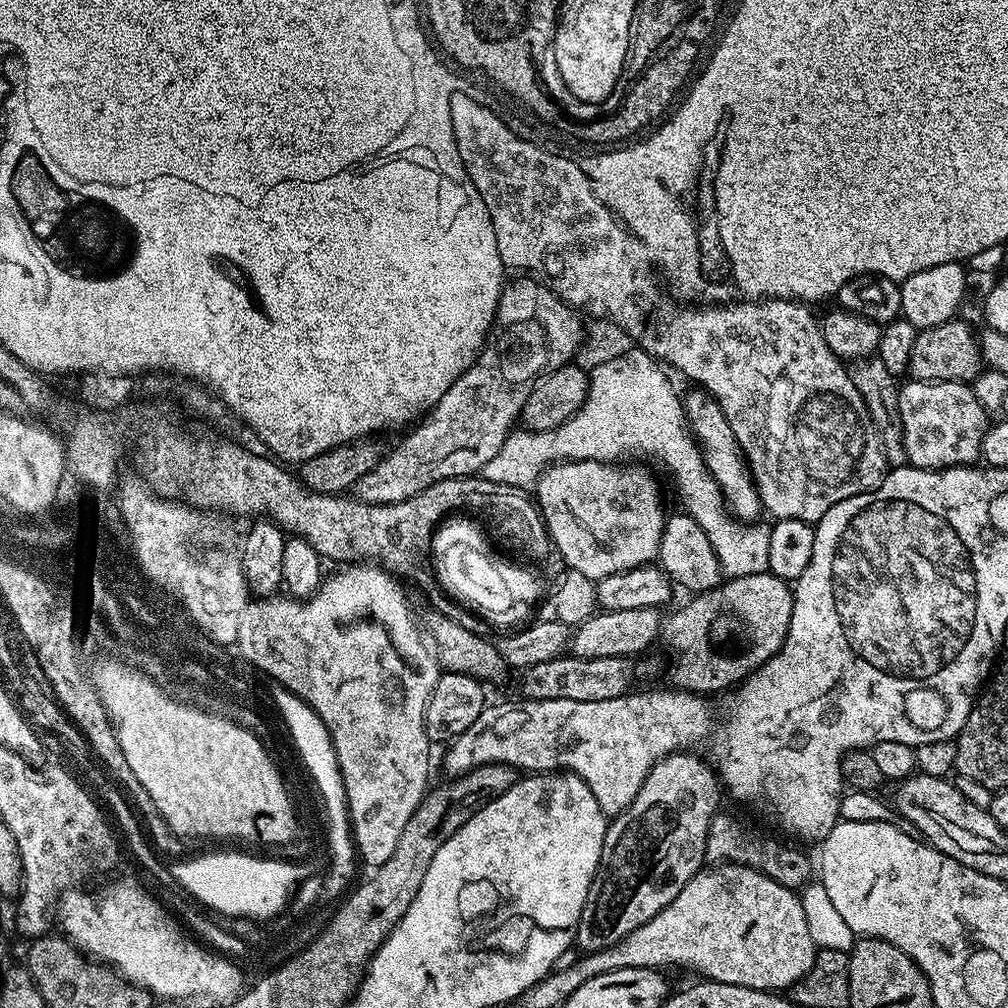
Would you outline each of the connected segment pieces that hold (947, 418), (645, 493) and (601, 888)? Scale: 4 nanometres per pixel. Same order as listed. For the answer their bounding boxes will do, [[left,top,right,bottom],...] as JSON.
[[899,380,990,468],[534,460,666,582],[575,750,722,953]]

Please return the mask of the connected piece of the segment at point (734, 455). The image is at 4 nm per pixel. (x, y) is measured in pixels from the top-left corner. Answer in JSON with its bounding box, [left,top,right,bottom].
[682,386,764,521]

